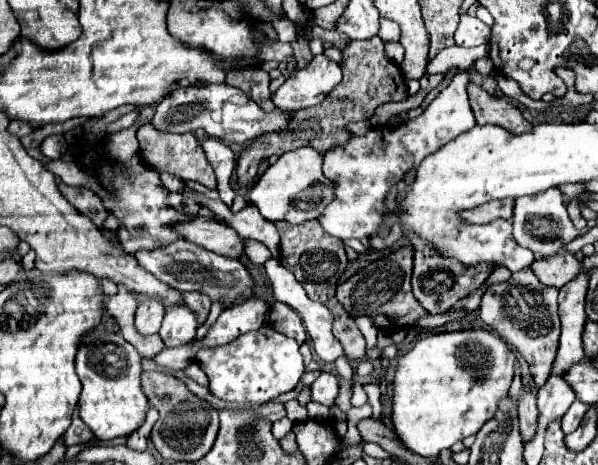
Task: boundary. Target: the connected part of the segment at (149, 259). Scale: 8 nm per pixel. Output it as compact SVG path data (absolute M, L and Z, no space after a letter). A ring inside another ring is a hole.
M189 241L169 243L169 247L159 247L157 251L137 251L137 263L161 279L165 285L177 291L203 291L211 297L211 301L223 301L225 307L231 307L239 295L251 295L253 279L247 269L239 263L239 259L229 259L217 253L211 253L203 247L197 247Z

